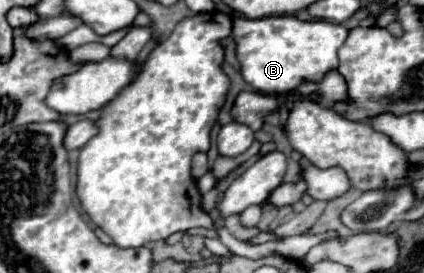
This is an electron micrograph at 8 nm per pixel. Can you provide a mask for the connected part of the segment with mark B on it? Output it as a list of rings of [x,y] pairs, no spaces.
[[[267,16],[259,20],[233,18],[231,36],[235,40],[237,60],[241,64],[243,78],[257,90],[265,94],[285,94],[301,86],[303,82],[319,82],[331,70],[337,70],[337,50],[347,38],[347,28],[327,20],[299,20],[295,16]]]

